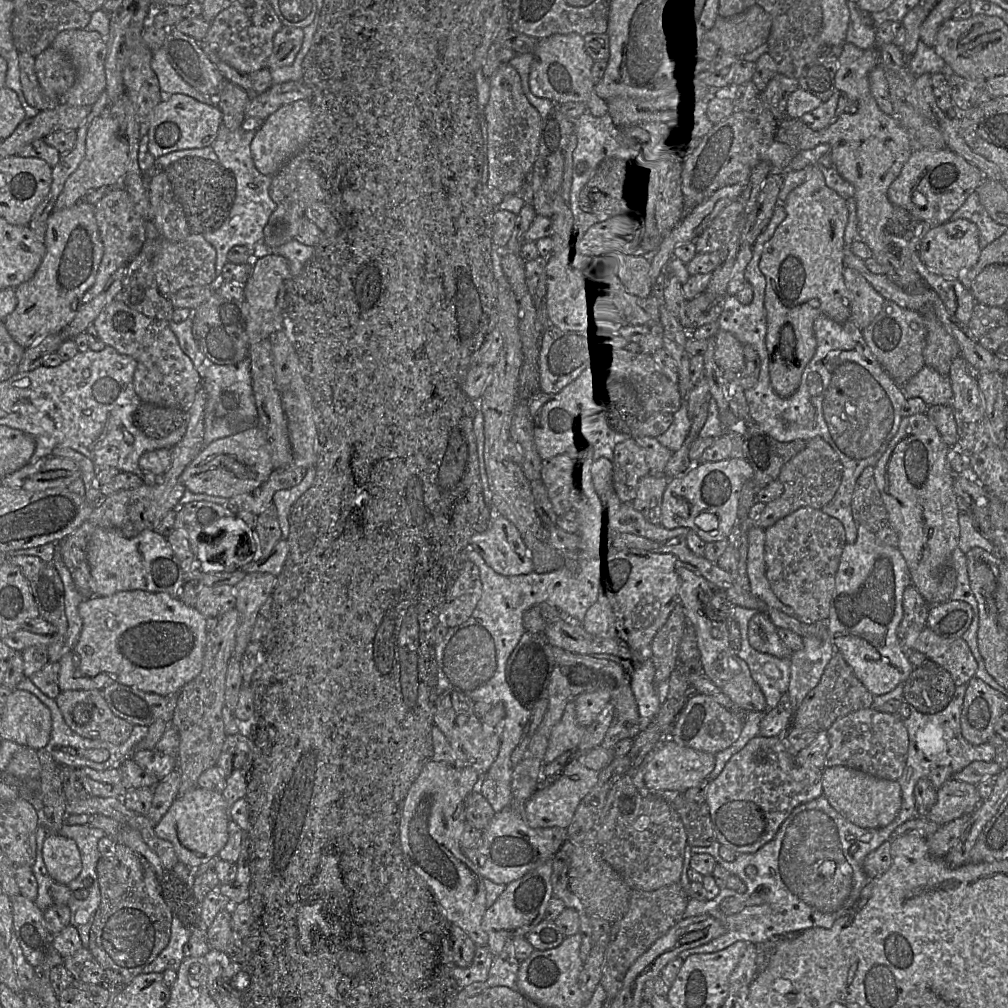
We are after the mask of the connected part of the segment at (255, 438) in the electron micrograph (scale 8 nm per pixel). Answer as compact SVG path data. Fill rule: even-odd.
M252 426L205 445L183 470L180 482L185 491L228 500L256 490L268 479L272 471L271 457L264 436L257 426Z

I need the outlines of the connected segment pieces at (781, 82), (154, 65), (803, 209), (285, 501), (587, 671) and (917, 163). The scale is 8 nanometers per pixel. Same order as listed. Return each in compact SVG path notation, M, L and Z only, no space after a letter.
M777 74L768 83L766 89L759 94L762 102L771 111L778 123L780 120L787 118L786 107L788 98L797 89L799 89L797 79Z
M162 47L152 51L150 66L158 79L162 99L163 96L183 94L202 103L216 105L216 97L201 94L177 74L169 63L165 50Z
M814 166L811 177L789 193L783 206L786 218L777 227L772 238L765 243L759 269L766 279L764 307L770 382L777 395L787 398L798 389L802 373L815 354L815 319L825 315L839 324L844 324L850 319L853 297L843 277L845 230L849 218L847 201L826 185L819 166Z
M311 467L305 470L305 476L301 482L286 490L277 491L272 498L272 505L277 512L277 519L281 530L281 539L286 540L289 534L288 515L292 505L309 489L315 477L315 469Z
M548 642L544 646L544 652L554 668L559 668L564 676L566 686L571 698L596 692L606 691L610 695L610 702L614 705L614 716L607 734L601 744L609 751L614 751L616 744L625 738L634 739L641 731L641 718L638 706L631 688L630 671L621 665L606 659L596 659L588 655L580 655L568 652Z
M949 148L922 149L912 152L899 176L889 186L887 195L893 205L907 210L915 219L935 226L950 220L984 178L977 167Z

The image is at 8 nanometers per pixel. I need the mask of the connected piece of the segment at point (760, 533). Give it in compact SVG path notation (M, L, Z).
M752 523L748 531L747 575L751 593L769 607L789 616L795 616L793 609L783 604L773 593L765 570L765 531Z

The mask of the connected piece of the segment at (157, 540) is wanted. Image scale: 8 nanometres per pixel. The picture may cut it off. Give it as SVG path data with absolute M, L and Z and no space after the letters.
M98 528L90 536L86 551L94 596L141 590L177 598L184 586L184 575L166 538L153 530L144 530L135 537L126 538L116 529Z

